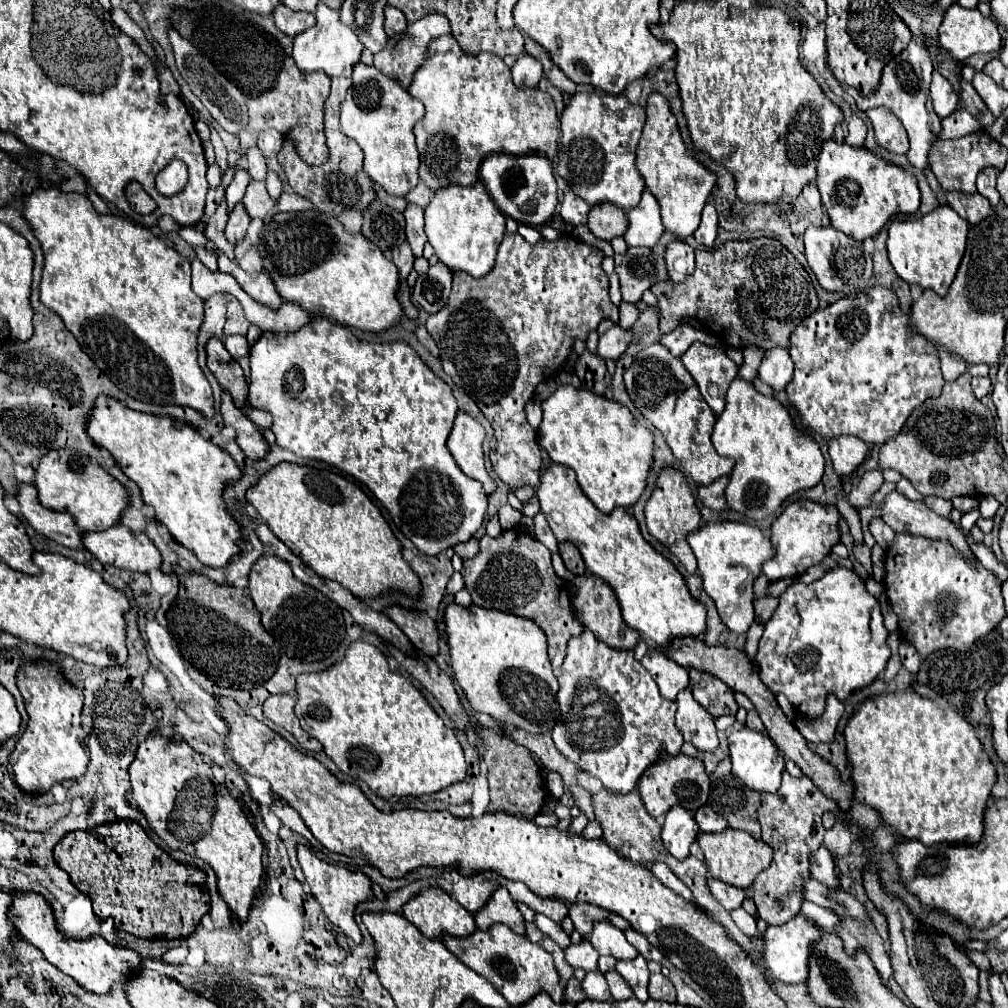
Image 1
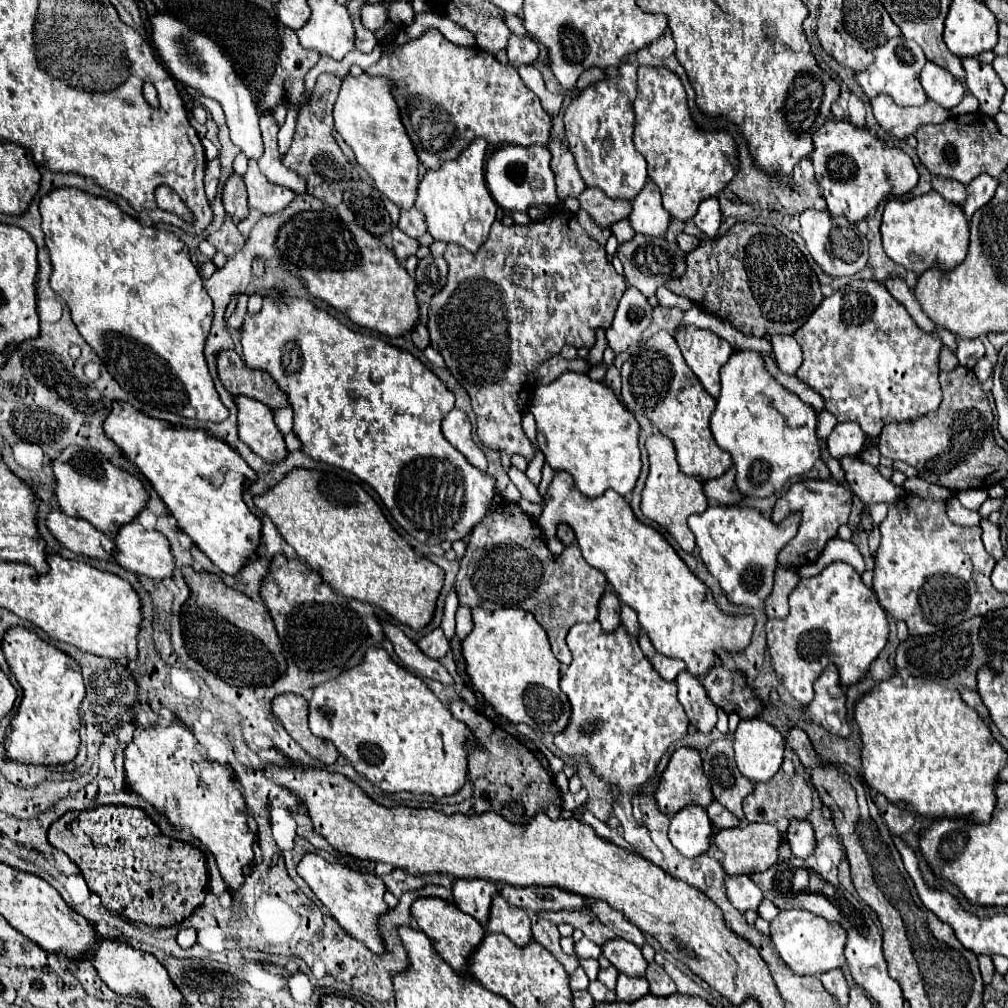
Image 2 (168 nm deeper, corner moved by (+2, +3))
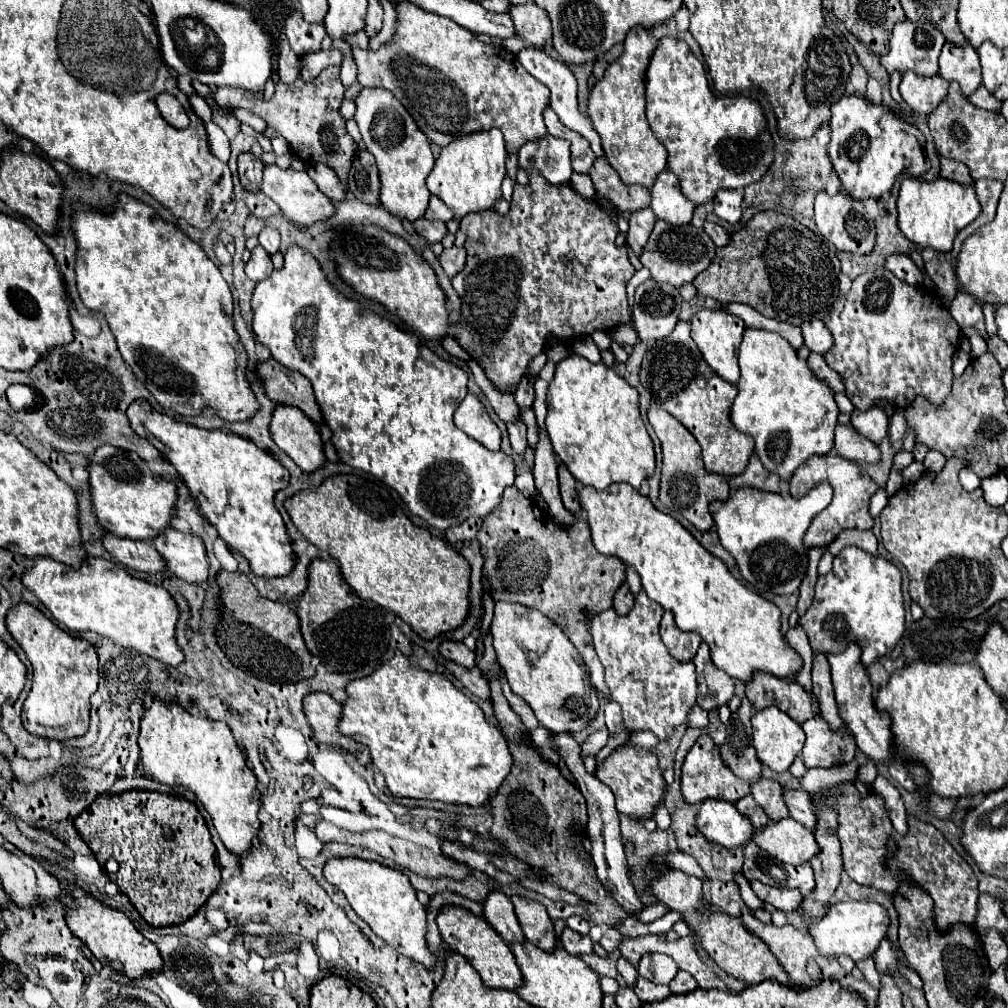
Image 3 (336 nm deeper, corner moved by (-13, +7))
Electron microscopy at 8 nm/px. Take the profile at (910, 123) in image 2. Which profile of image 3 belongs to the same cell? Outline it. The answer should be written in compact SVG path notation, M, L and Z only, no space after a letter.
M906 71L902 75L900 83L900 95L902 99L916 111L928 115L932 109L938 107L938 103L948 93L948 81L940 75L924 77L916 75L914 71Z

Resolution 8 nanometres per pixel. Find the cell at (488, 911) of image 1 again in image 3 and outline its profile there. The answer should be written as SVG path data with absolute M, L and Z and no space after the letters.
M512 895L510 899L516 907L516 915L526 941L540 947L542 951L554 951L558 945L558 939L554 933L554 923L546 913L546 907L542 903L516 897L516 895Z

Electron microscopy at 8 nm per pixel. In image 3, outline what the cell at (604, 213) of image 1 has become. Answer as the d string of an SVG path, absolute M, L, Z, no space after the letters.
M596 159L590 173L594 187L598 193L604 193L620 211L638 211L650 207L650 189L638 185L626 185L618 177L618 173L610 167L606 159Z

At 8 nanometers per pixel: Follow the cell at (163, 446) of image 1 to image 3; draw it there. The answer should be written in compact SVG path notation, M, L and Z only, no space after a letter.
M134 401L128 407L128 419L130 419L132 429L138 435L142 435L144 439L148 439L178 469L178 473L182 475L188 489L194 493L194 497L198 497L204 517L218 529L218 535L230 545L230 549L242 553L250 561L254 575L284 577L284 575L292 573L292 569L296 565L292 541L286 533L286 525L282 521L282 515L278 513L278 509L274 505L274 495L280 489L288 487L290 473L272 455L268 455L266 451L262 451L252 441L248 441L240 435L224 433L220 429L208 431L208 429L200 429L194 425L178 423L164 413L158 413L154 409L146 409L140 401Z

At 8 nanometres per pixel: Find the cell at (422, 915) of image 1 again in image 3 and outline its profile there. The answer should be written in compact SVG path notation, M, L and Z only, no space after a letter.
M444 907L438 915L438 927L446 947L454 953L466 957L466 961L478 971L482 983L492 989L518 989L522 985L522 973L514 961L514 953L510 947L496 935L496 931L486 923L486 919L472 915L462 907Z

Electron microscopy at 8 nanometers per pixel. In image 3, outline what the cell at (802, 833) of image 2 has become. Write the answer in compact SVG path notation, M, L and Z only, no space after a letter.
M782 789L782 797L788 809L788 817L802 823L806 829L814 829L816 827L816 817L812 813L812 803L810 803L810 795L806 791L800 789Z

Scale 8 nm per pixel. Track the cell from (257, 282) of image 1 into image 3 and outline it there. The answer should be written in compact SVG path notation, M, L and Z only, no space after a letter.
M266 225L259 234L258 240L259 244L266 249L270 255L274 255L276 251L279 251L281 238L278 229Z

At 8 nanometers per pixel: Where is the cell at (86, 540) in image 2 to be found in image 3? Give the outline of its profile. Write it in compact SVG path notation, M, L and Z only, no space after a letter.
M106 533L102 543L120 563L124 563L136 571L144 571L150 575L168 573L164 557L152 547L150 541L120 539L120 537L112 537L110 533Z

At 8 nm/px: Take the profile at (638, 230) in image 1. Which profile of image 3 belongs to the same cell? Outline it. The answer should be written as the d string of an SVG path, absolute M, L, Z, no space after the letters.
M664 169L658 175L658 179L652 187L652 205L650 207L658 219L672 223L672 225L690 223L692 215L694 215L694 203L682 195L680 181L670 169Z

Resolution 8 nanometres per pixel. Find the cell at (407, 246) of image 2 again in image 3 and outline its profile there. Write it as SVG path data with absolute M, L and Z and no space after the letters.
M424 217L414 223L414 229L416 229L430 245L436 243L436 241L442 241L444 235L448 233L444 221L430 221L430 219L424 219Z

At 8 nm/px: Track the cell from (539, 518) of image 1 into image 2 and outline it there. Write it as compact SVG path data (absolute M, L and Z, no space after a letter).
M509 469L509 477L511 477L511 481L515 483L515 487L519 489L519 493L521 493L521 497L525 499L525 501L529 501L529 503L533 503L533 505L541 505L541 495L539 495L539 491L537 491L537 487L527 479L527 475L525 473L521 473L521 471L517 471L517 469Z

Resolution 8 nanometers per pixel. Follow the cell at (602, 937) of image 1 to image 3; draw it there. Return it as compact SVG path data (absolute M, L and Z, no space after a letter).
M644 955L644 959L640 961L640 967L638 967L638 973L652 981L652 983L660 983L660 985L668 985L676 973L678 973L678 967L676 963L672 963L672 959L668 959L666 955Z

